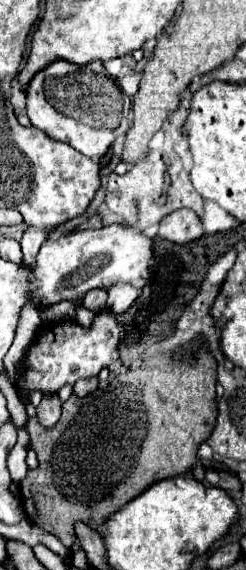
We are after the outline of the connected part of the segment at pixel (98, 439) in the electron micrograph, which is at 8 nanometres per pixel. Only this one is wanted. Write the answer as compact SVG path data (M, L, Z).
M205 350L191 354L189 360L183 356L179 362L163 354L157 358L153 376L143 378L143 384L139 386L111 382L107 388L95 390L85 398L71 396L63 402L61 418L53 428L43 428L37 418L31 418L27 422L27 432L31 436L31 448L37 452L39 466L29 470L25 480L19 484L27 518L71 548L75 522L85 522L93 530L99 530L111 514L121 510L151 484L185 474L193 468L197 462L199 444L209 438L217 418L215 370L215 360Z

